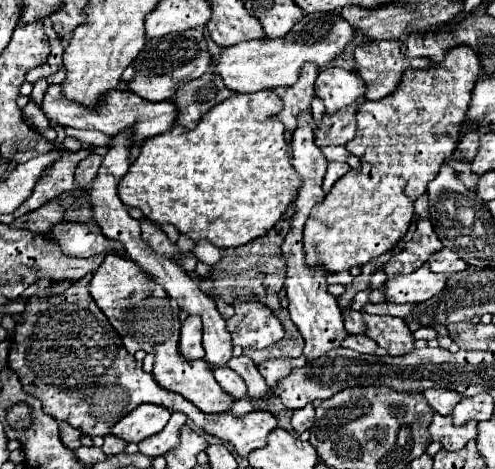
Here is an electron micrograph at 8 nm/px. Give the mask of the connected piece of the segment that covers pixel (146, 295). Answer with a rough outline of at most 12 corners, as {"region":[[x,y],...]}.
{"region":[[109,254],[89,292],[129,354],[205,414],[231,408],[205,360],[179,356],[179,306]]}

